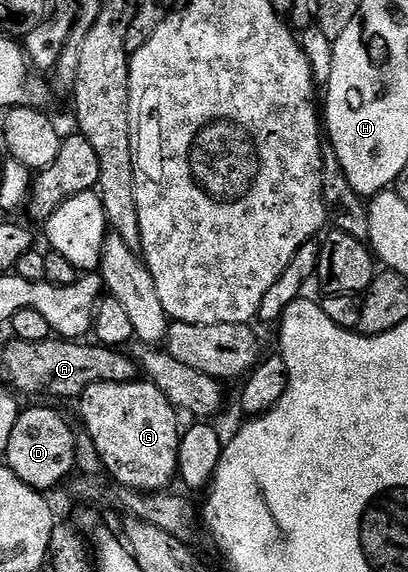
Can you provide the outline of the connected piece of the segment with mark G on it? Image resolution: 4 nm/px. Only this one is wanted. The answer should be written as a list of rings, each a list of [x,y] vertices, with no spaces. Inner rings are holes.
[[[137,379],[126,383],[94,383],[86,387],[86,391],[78,399],[80,417],[84,420],[86,436],[98,447],[100,464],[106,470],[107,476],[115,484],[124,485],[127,489],[134,489],[142,493],[155,493],[169,488],[168,485],[178,477],[176,464],[178,463],[177,449],[180,447],[182,424],[178,418],[178,411],[158,391],[158,387],[147,379]]]

